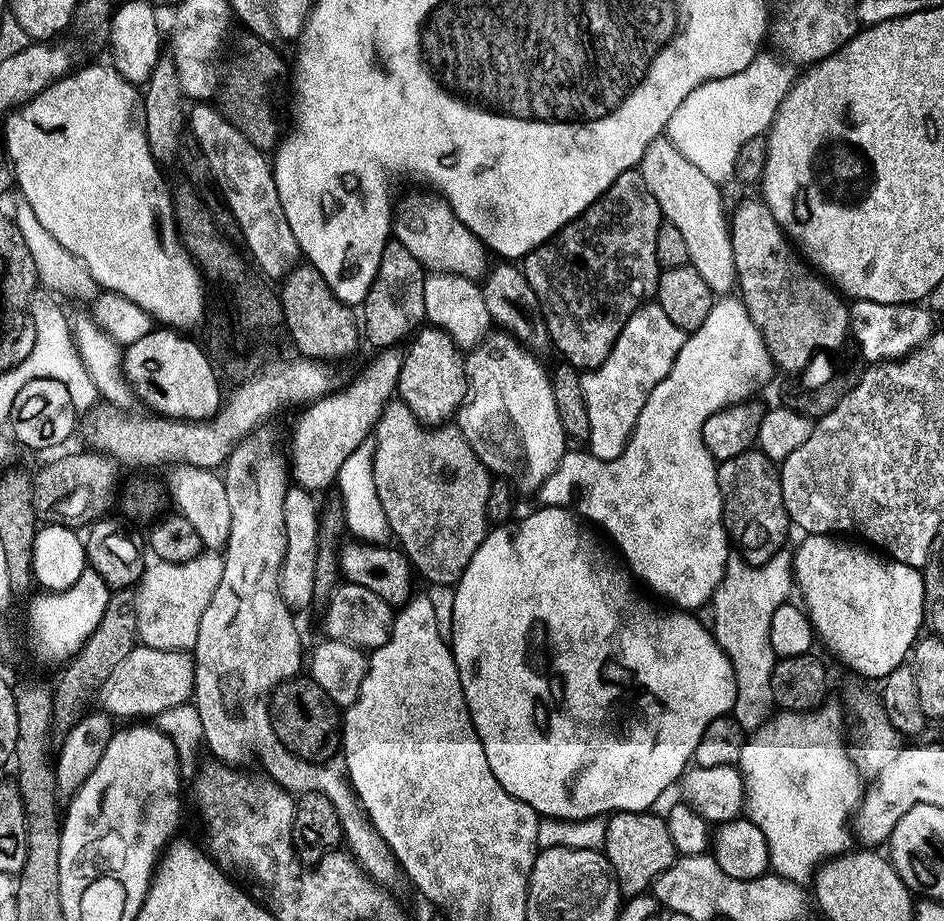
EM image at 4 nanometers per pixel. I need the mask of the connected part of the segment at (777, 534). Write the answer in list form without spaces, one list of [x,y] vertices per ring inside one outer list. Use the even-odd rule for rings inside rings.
[[[749,450],[738,454],[738,458],[719,461],[716,465],[716,477],[724,503],[724,529],[728,532],[729,541],[740,547],[739,555],[748,564],[765,564],[772,555],[785,547],[784,539],[788,536],[790,521],[788,511],[782,502],[780,473],[771,458],[759,450]]]

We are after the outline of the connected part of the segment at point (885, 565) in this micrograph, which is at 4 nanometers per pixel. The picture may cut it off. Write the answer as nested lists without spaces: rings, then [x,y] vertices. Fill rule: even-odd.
[[[808,534],[803,539],[794,548],[794,584],[819,643],[821,640],[846,667],[853,668],[860,676],[876,681],[889,676],[909,659],[922,632],[923,571],[867,547],[843,544],[840,541],[843,539],[832,534]]]

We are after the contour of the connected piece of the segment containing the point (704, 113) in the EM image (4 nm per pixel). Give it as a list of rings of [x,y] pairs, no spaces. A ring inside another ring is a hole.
[[[764,55],[755,56],[750,66],[738,70],[738,74],[699,84],[670,118],[667,139],[682,150],[706,178],[717,182],[733,179],[742,146],[763,137],[771,129],[780,104],[788,97],[794,76],[774,57]]]

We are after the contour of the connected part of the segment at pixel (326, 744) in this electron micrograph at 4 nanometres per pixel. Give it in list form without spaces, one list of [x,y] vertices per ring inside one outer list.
[[[295,678],[277,684],[271,694],[271,714],[278,738],[297,756],[310,764],[327,765],[342,748],[342,712],[322,687],[311,678]]]

